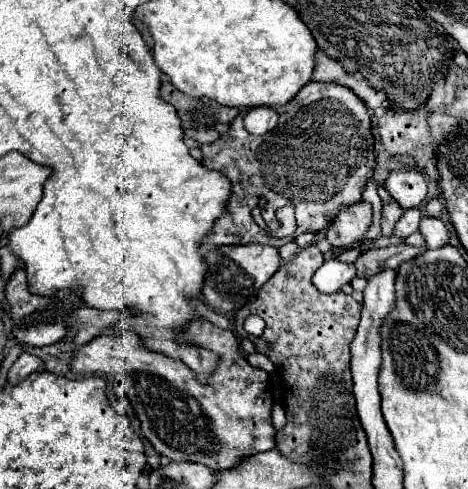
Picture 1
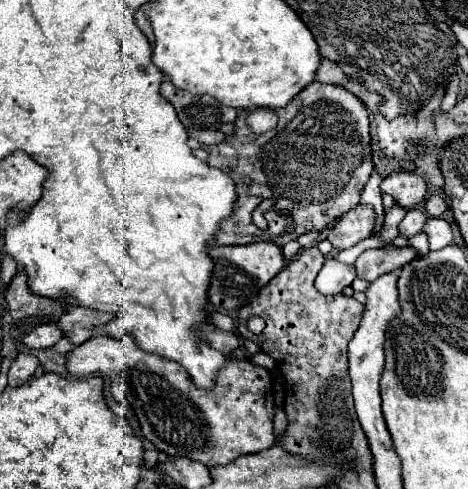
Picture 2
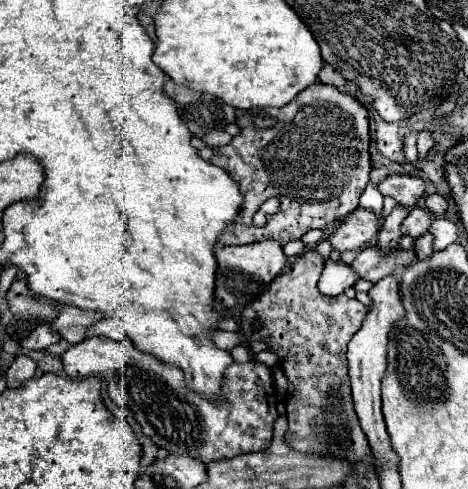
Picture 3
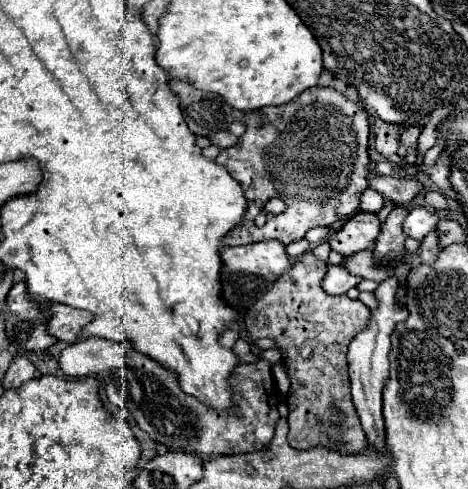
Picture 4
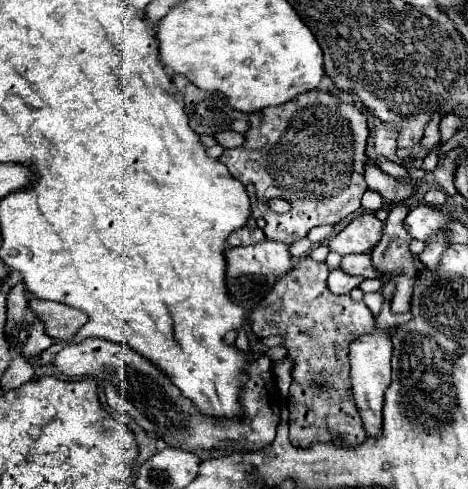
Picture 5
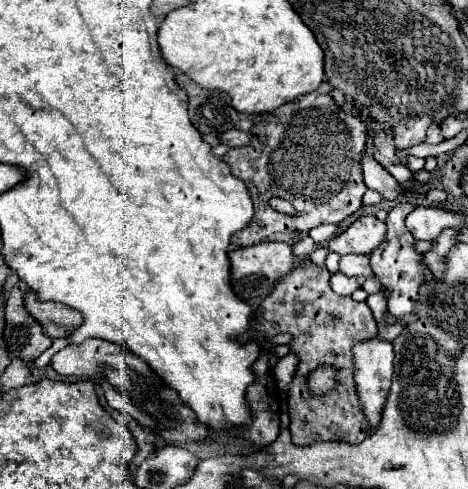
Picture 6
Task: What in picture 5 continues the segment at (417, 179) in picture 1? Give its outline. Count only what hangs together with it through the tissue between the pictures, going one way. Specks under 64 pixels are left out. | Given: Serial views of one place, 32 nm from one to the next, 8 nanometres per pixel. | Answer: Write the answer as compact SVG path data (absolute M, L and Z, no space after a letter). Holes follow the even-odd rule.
M368 162L366 164L366 182L368 182L368 188L382 194L388 202L404 202L408 200L416 186L414 184L408 184L404 180L396 180L388 174L384 174L376 164Z

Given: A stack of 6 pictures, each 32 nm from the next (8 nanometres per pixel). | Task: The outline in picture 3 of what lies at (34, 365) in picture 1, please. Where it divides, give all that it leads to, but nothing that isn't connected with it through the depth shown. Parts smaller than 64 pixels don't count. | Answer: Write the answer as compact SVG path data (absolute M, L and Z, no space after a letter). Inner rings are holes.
M18 354L8 372L6 372L6 382L8 382L8 388L16 388L20 384L24 384L26 380L30 380L32 376L36 374L36 362L30 358L30 356L24 356L24 354Z

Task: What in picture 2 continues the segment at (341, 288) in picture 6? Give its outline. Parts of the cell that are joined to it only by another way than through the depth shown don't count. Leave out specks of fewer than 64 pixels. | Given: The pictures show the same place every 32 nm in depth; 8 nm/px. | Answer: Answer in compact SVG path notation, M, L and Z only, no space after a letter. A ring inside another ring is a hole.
M328 258L316 276L316 288L324 294L338 294L344 286L350 286L356 278L356 268Z

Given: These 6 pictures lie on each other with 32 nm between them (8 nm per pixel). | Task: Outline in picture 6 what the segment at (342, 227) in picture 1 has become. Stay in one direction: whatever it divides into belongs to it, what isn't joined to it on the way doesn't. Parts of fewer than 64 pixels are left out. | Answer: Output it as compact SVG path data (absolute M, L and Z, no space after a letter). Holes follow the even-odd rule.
M374 214L360 216L342 234L330 238L328 248L336 254L372 254L372 250L384 240L386 224Z

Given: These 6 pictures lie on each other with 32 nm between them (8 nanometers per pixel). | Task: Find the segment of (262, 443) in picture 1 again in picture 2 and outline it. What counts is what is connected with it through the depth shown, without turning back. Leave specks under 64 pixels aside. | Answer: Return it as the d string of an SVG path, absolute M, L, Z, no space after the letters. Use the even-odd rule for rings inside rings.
M200 324L200 340L222 352L228 360L216 376L216 386L202 390L192 384L186 368L158 354L138 348L136 338L128 332L120 336L94 336L76 346L68 354L66 368L72 376L104 374L112 380L112 394L132 406L140 420L142 434L170 458L188 458L206 464L208 468L234 462L238 456L256 454L274 446L274 394L272 376L268 370L254 366L248 360L236 360L232 352L240 348L234 332L216 328L214 324Z

